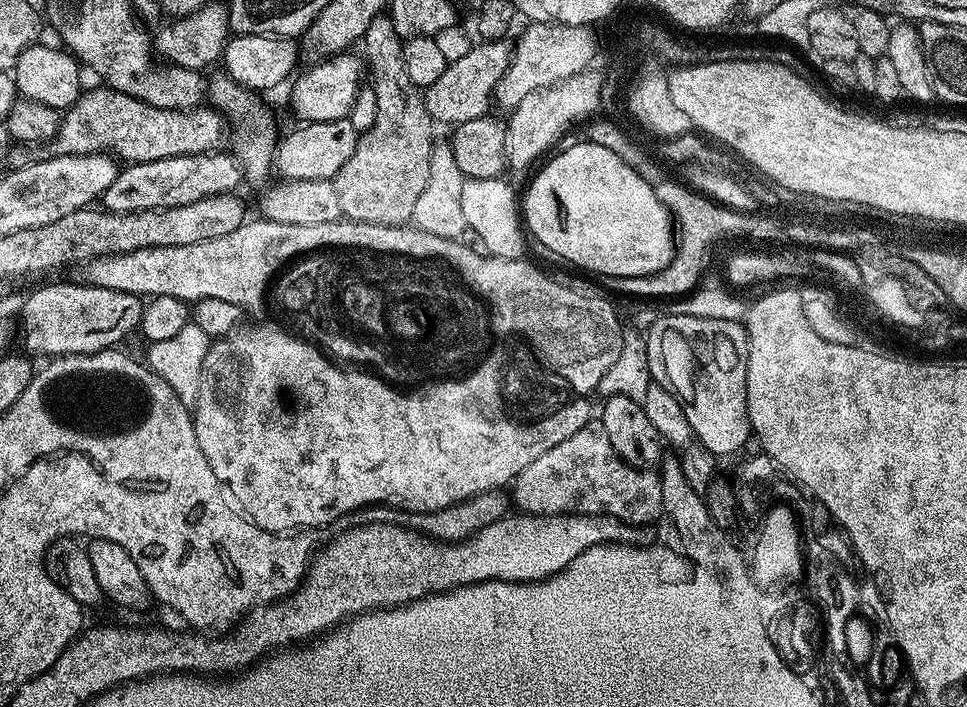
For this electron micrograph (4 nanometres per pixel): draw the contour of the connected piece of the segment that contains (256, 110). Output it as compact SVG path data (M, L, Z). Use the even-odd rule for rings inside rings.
M219 74L213 80L209 79L206 84L206 96L211 107L219 112L221 117L229 125L237 128L236 149L234 155L240 162L241 173L252 180L264 180L274 168L274 157L278 143L278 132L272 125L272 118L267 110L260 105L260 100L255 91L242 87L234 82L227 74ZM232 123L232 124L231 124Z

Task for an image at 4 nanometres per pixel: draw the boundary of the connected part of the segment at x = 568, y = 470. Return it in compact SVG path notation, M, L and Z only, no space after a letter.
M589 426L582 430L578 430L578 434L572 434L570 438L558 442L558 446L550 446L550 450L546 450L546 454L542 454L542 458L534 458L534 462L530 462L530 466L526 466L526 470L522 470L522 474L517 476L514 483L511 485L510 500L515 507L516 504L520 507L517 509L519 509L521 513L529 516L562 516L565 514L599 516L601 518L611 518L613 521L615 521L614 519L621 520L624 524L652 524L655 520L658 520L658 517L664 510L662 486L660 485L659 475L652 470L631 468L622 458L618 458L614 446L610 446L610 438L604 433L603 427L600 426Z

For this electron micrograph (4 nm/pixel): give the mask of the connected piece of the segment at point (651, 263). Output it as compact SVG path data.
M575 142L569 149L557 151L548 162L533 178L528 193L522 196L522 220L531 239L533 236L542 247L573 264L568 265L573 269L585 268L588 272L597 272L596 276L600 278L606 275L654 275L670 264L677 249L673 215L646 179L632 170L618 154L604 146Z

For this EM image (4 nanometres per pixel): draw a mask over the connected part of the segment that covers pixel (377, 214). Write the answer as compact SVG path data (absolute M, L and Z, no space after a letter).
M381 14L370 22L362 47L363 59L370 69L370 86L378 102L378 115L370 130L359 133L354 154L350 154L350 162L346 162L346 166L342 166L342 170L332 177L332 185L338 194L340 211L347 219L382 226L407 225L414 214L414 205L418 203L418 198L422 198L422 190L426 190L426 182L430 182L434 121L424 105L422 89L414 86L410 73L406 71L402 37L394 30L391 15Z

